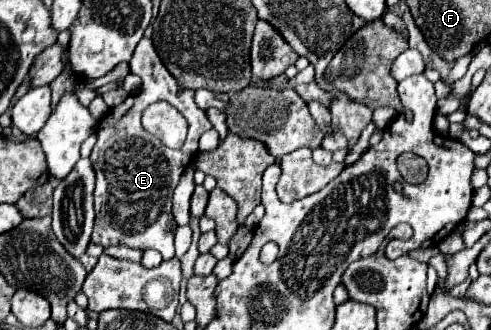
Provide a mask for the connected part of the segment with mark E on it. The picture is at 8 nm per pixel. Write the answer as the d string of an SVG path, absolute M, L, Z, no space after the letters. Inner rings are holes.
M142 38L142 42L138 42L130 60L130 72L142 78L142 86L136 94L130 94L122 104L112 108L100 120L96 130L98 142L90 154L92 166L96 170L96 224L92 242L102 244L104 248L110 244L122 244L140 250L154 248L164 256L164 260L170 260L174 256L176 232L176 222L172 216L172 192L182 172L190 166L198 152L200 134L210 130L212 124L208 122L206 112L200 110L194 102L194 90L180 90L178 80L166 70L150 38ZM158 100L166 100L176 110L180 110L184 118L188 118L188 138L178 150L166 148L140 124L142 110Z

